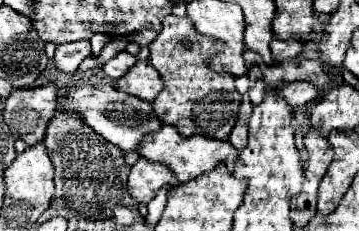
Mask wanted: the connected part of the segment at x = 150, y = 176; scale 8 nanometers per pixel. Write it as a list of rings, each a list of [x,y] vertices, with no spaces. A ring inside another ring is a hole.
[[[139,158],[129,172],[129,194],[143,204],[149,204],[157,192],[175,180],[173,172],[165,164],[157,164],[145,158]]]

